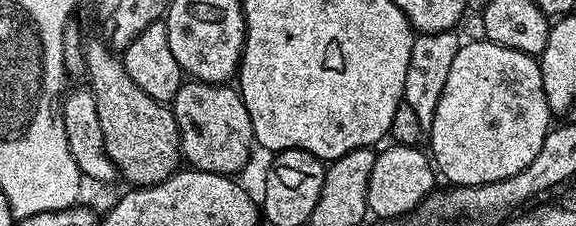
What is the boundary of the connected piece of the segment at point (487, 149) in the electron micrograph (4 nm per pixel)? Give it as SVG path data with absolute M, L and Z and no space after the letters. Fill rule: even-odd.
M488 40L466 41L459 48L443 96L439 96L439 108L435 108L435 120L427 128L428 149L436 169L454 186L479 186L493 181L507 180L539 155L544 138L551 129L551 111L547 104L547 92L543 92L543 76L540 61L534 55L524 54L515 48L503 48Z

